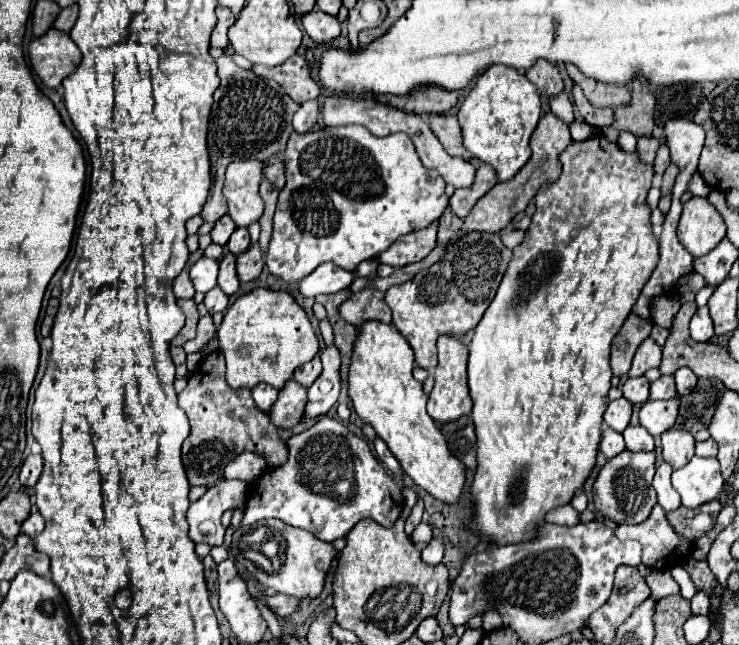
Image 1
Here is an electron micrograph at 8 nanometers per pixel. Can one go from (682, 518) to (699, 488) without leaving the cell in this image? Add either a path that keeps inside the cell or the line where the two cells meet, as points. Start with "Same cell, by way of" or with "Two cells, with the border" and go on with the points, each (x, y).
Two cells, with the border (682, 505), (686, 506), (688, 509), (695, 509), (705, 504), (705, 502), (710, 502), (711, 500), (721, 498)

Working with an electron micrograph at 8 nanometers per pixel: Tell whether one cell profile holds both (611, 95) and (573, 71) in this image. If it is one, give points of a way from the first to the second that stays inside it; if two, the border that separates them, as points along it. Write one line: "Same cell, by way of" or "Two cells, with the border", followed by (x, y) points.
Same cell, by way of (588, 92)

